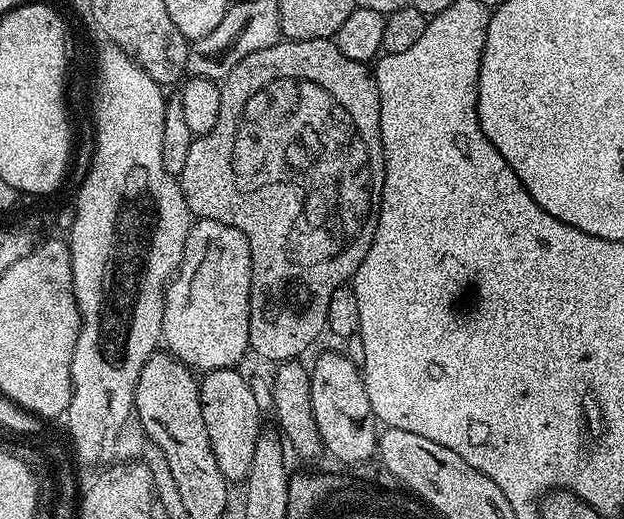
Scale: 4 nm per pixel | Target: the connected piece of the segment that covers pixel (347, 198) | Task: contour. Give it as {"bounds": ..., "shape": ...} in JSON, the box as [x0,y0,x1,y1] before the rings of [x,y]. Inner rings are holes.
{"bounds":[179,39,385,363],"shape":[[[282,39],[276,45],[263,51],[255,51],[255,55],[247,55],[243,63],[239,63],[220,82],[221,98],[219,99],[219,120],[215,127],[202,137],[194,137],[191,151],[187,151],[187,164],[179,178],[183,191],[183,199],[187,199],[190,214],[197,219],[211,219],[215,223],[227,223],[227,227],[235,227],[235,231],[243,231],[249,244],[253,260],[253,279],[249,296],[249,347],[265,361],[280,363],[300,358],[326,332],[327,307],[331,304],[331,295],[352,282],[355,271],[359,271],[359,263],[367,255],[371,247],[371,239],[375,239],[375,227],[379,219],[381,192],[385,178],[385,156],[381,146],[381,128],[379,127],[379,87],[374,70],[366,62],[347,59],[343,51],[339,51],[336,40],[307,39],[291,41]]]}

